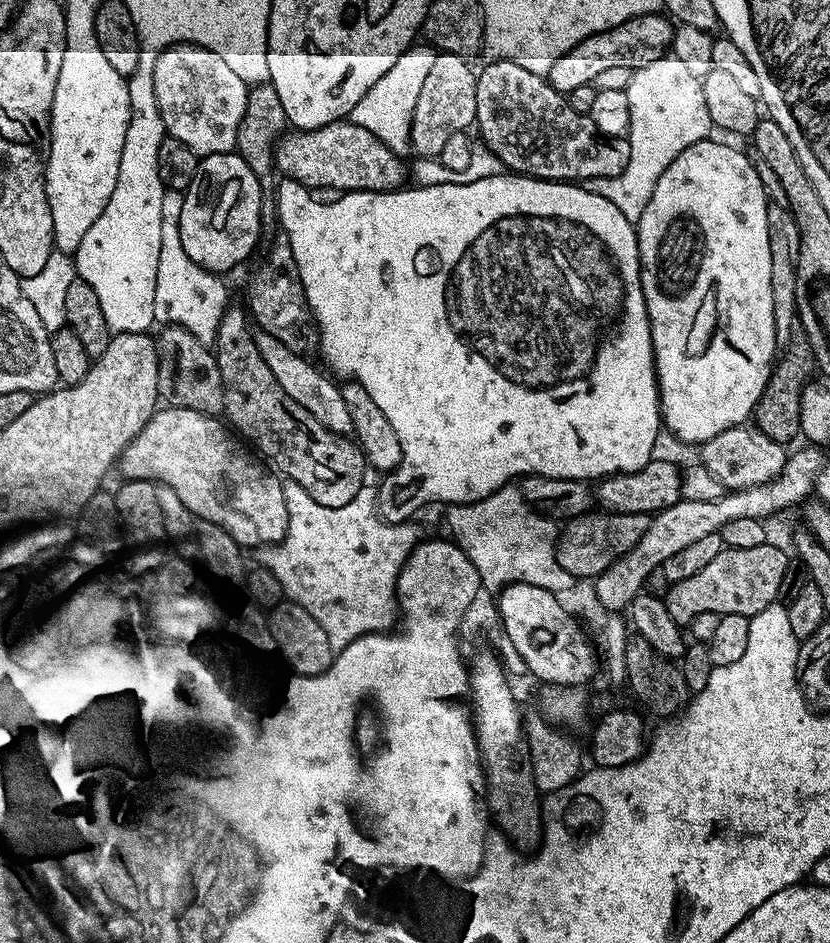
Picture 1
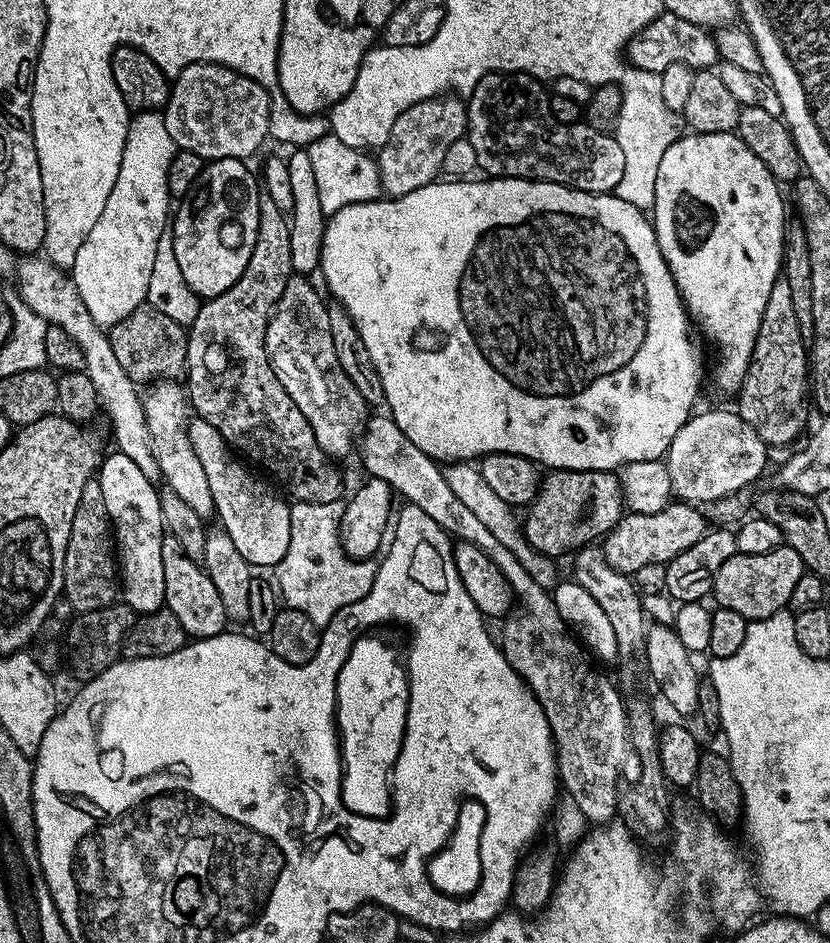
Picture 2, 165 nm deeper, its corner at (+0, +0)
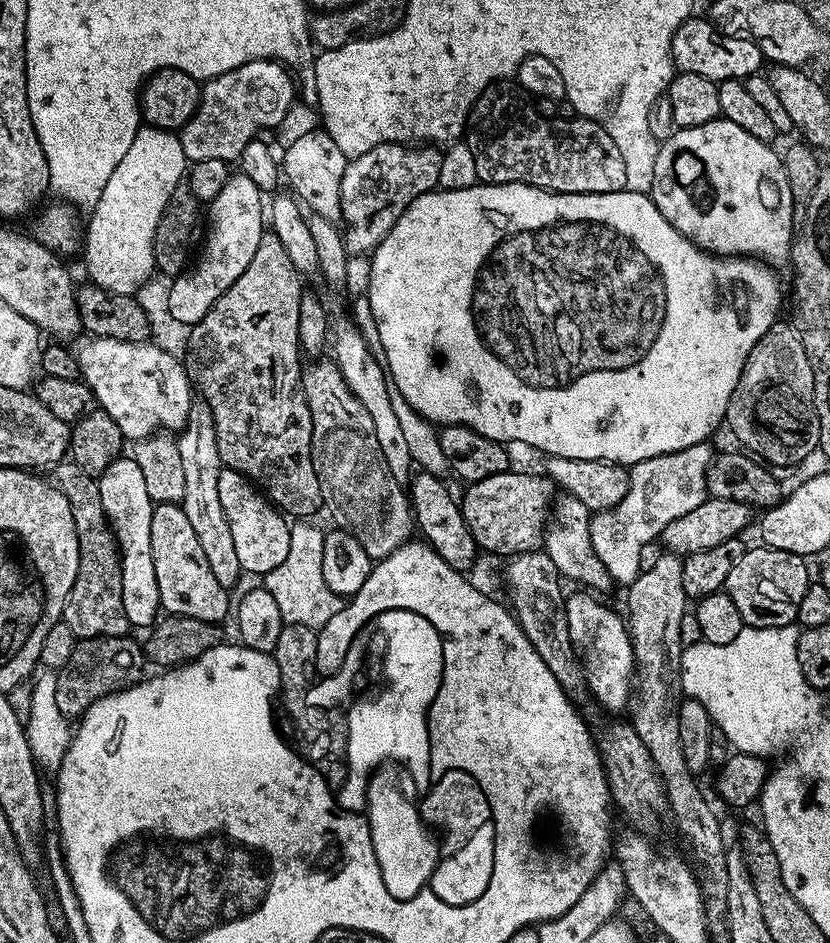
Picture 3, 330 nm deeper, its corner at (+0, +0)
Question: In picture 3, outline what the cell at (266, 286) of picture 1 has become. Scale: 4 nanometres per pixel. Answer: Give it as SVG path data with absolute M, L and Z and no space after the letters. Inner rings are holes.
M320 358L310 364L303 369L302 379L312 419L312 465L318 474L324 508L332 515L335 527L358 538L362 550L379 562L408 543L413 535L409 497L394 474L390 474L374 434L374 421L366 414L366 406L346 386L335 359Z

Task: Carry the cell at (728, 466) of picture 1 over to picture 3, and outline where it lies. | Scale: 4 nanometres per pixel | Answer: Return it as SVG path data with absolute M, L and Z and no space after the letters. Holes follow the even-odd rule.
M711 443L695 444L686 450L678 450L670 454L662 454L654 458L646 458L642 462L631 465L628 474L628 493L618 506L606 509L605 512L595 513L591 517L590 542L594 546L594 554L602 558L602 566L610 570L613 581L617 585L627 586L633 584L640 575L640 559L642 558L642 546L659 541L661 534L674 522L674 518L682 518L682 514L690 514L702 506L702 502L709 499L708 495L708 467L712 465L714 451Z

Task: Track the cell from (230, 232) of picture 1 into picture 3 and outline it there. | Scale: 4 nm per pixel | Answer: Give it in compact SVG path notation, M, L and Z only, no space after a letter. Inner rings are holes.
M235 173L231 175L227 182L226 186L222 188L220 194L218 194L217 198L212 200L209 203L208 208L210 208L210 224L206 226L206 233L202 242L202 249L204 248L204 252L201 254L196 266L191 265L188 269L185 269L181 274L176 276L169 284L171 284L168 290L168 296L166 298L166 310L169 316L178 324L182 324L185 328L191 328L193 325L197 324L209 313L210 309L213 308L214 302L218 300L242 276L242 273L248 266L250 266L250 261L254 258L254 253L258 250L258 243L261 241L261 234L266 230L266 222L262 220L262 199L264 199L263 193L260 188L254 185L254 182L250 180L250 178L246 178L246 176L241 173Z

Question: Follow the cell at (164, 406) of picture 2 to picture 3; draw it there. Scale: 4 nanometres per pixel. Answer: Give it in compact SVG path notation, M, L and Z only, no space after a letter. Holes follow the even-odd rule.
M93 336L85 341L81 348L75 349L80 375L84 383L91 386L95 403L118 422L125 441L139 442L161 430L176 434L183 429L188 423L188 415L194 403L194 389L183 359L177 353L175 356L174 353L152 344L153 342L139 344L101 336Z

